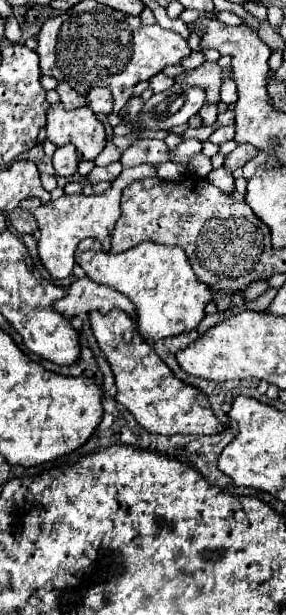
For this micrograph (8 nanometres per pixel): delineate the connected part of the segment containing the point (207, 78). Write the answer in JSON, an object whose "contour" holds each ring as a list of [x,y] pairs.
{"contour":[[[205,62],[199,68],[185,70],[175,78],[177,84],[187,84],[187,86],[199,86],[205,90],[205,104],[217,104],[219,102],[219,88],[221,88],[221,78],[231,76],[229,68],[217,66],[217,62]]]}

